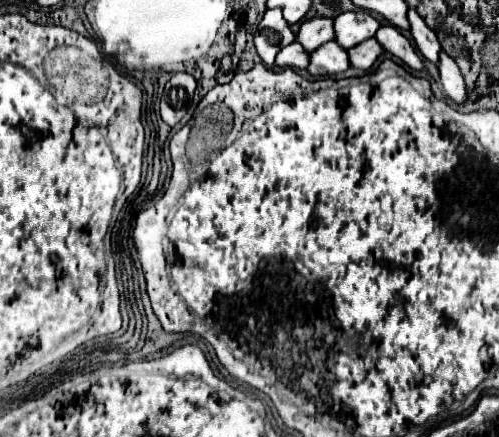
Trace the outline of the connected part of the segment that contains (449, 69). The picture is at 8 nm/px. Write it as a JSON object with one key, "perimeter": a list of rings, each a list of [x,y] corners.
{"perimeter":[[[441,52],[439,74],[441,74],[441,84],[443,84],[443,90],[447,92],[447,96],[455,104],[465,104],[467,102],[467,86],[465,86],[463,74],[461,74],[457,62],[445,52]]]}

